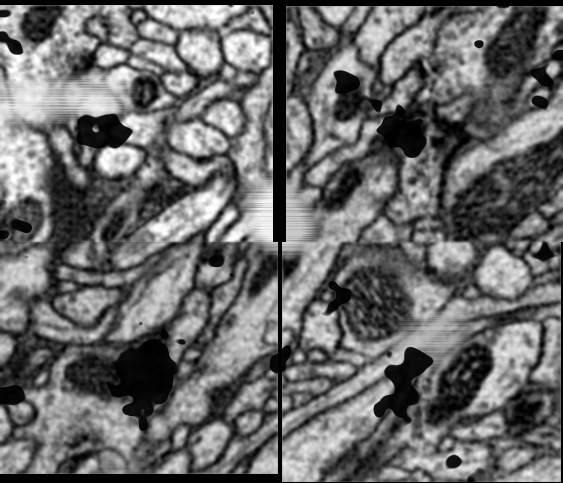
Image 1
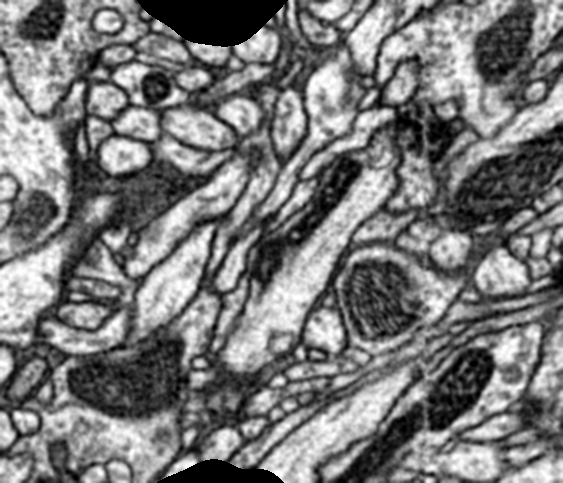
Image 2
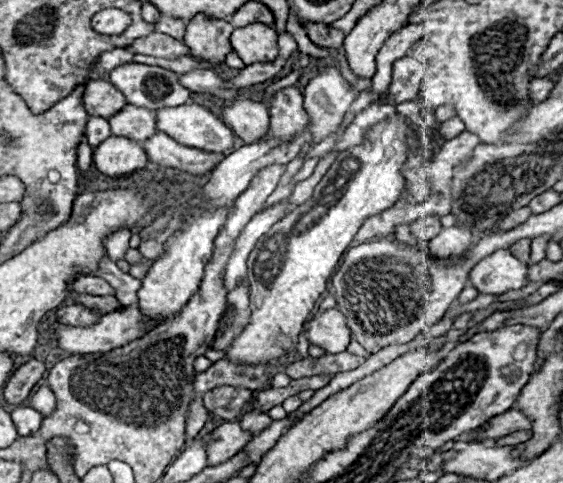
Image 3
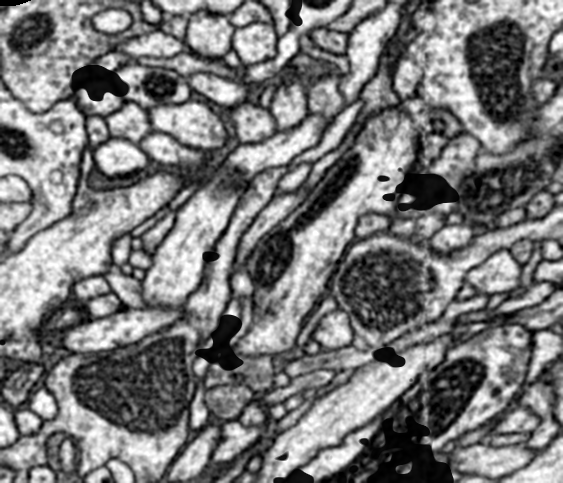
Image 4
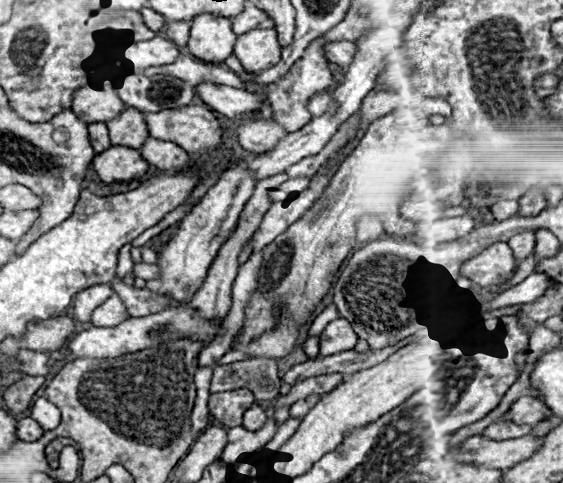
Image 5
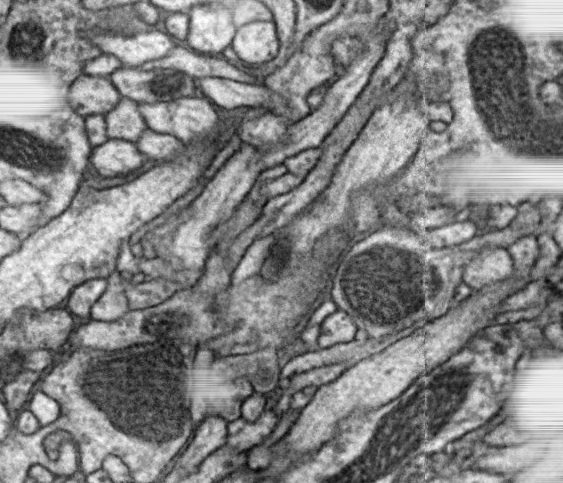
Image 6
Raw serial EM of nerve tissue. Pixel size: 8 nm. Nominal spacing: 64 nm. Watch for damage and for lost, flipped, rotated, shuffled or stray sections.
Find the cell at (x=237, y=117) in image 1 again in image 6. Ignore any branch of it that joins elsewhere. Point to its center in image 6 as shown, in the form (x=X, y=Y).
(x=267, y=133)

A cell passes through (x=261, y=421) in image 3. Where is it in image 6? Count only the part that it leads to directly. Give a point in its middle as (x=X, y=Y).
(x=254, y=406)

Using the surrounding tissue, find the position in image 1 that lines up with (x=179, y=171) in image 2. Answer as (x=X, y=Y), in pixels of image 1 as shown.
(x=170, y=176)

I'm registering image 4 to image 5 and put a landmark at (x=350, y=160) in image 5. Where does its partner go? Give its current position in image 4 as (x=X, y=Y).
(x=348, y=153)

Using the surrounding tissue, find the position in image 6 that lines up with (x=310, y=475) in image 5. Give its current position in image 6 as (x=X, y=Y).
(x=309, y=468)

